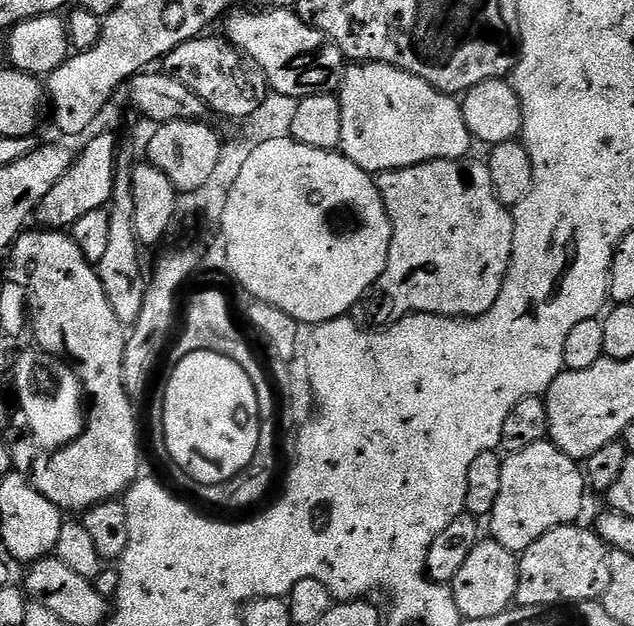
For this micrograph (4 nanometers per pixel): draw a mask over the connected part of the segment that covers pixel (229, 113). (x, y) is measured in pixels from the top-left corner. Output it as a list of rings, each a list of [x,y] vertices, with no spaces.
[[[205,34],[190,42],[182,42],[171,54],[165,56],[162,68],[175,80],[180,80],[191,92],[198,94],[209,113],[217,112],[228,120],[243,122],[262,105],[269,96],[268,79],[255,60],[244,55],[232,45],[231,40]]]

